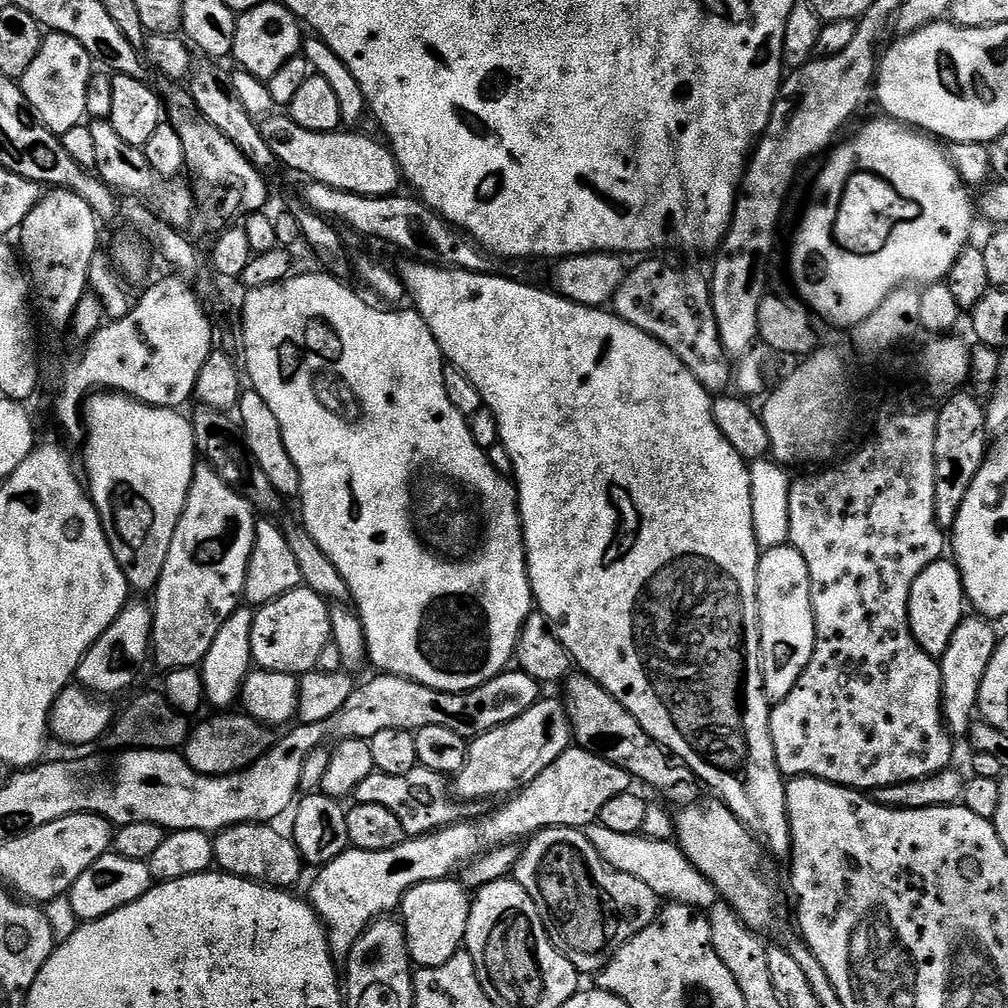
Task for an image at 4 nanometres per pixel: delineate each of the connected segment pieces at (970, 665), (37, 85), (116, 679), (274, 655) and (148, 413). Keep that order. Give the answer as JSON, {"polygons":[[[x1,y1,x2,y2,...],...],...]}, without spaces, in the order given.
{"polygons":[[[972,614,964,619,954,630,954,638,950,638,950,646,946,646,946,654,939,657,942,674,942,694,944,695,944,723,948,725,953,737,964,738,974,723,974,713,980,703,980,687,986,674,986,666,990,666,990,658,994,658,994,650,998,643,998,635,987,619]],[[49,31,41,39,38,54,22,78,23,92,28,99,27,107,34,113,36,120,50,131,58,136,66,134,66,130,78,126,85,119,86,90,93,75,94,62,88,51,74,42,74,38]],[[129,602,114,618,114,622,90,646,90,650,82,658,74,677,80,688,100,698,111,698,124,692,136,680,136,671,150,660,152,634,154,631,154,612,144,604]],[[301,586,263,605,252,618,252,663,257,669,307,674,316,668,322,649,332,639,332,614,327,599]],[[107,390,89,395,82,405,82,423,85,430,82,437,83,475,86,477,86,491,92,498,96,513,100,515,106,538,133,593,155,593,156,583,162,578,162,566,166,566,166,554,170,554,170,542,174,542,174,530,178,530,178,522,186,506,192,475,196,473,196,435,191,419,182,413,183,411,174,408,143,404,135,396]]]}

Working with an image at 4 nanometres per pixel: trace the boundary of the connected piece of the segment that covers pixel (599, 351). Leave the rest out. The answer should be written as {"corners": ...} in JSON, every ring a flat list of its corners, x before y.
{"corners":[[432,262,408,263,412,264,404,264,401,268,398,268,398,275,401,283,404,284,407,299,409,301,412,299,416,303,413,304,415,311,419,312,426,322,430,334,434,334,445,361,451,367,458,369,472,383,474,390,478,390,481,405,491,412,496,420,498,434,500,435,499,443,502,448,504,444,505,453,503,452,503,455,510,465,510,470,512,466,513,473,511,472,511,475,514,477,516,503,520,505,520,526,524,530,524,552,528,556,528,577,530,578,535,607,548,621,552,632,558,638,558,642,562,646,566,646,566,650,572,655,573,665,583,675,602,685,627,712,634,714,638,726,642,726,642,730,646,730,646,734,650,734,650,738,657,740,661,746,668,749,671,755,677,756,683,764,690,766,690,770,695,774,701,785,705,789,713,788,717,792,713,793,739,818,741,824,760,841,767,851,769,848,776,856,791,857,792,835,790,834,790,822,788,821,786,790,784,789,786,777,778,770,778,762,774,758,774,742,770,738,772,708,768,695,764,692,764,671,760,668,760,608,756,604,756,571,760,565,762,549,754,534,752,491,750,490,750,474,748,473,750,464,749,461,742,459,738,454,738,450,734,450,734,446,730,446,730,442,726,442,722,430,718,430,712,413,713,397,703,388,702,382,698,382,698,378,694,378,694,374,690,374,688,367,666,345,658,342,652,336,647,336,642,330,638,330,638,326,630,326,630,322,618,318,611,311,604,308,587,308,581,304,564,300,551,290,543,292,540,288,531,288,528,284,519,284,516,280,507,280,504,276,496,276,497,274,468,272,464,268,445,268]]}

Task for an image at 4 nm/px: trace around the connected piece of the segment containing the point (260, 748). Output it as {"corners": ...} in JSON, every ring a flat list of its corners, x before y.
{"corners":[[216,714,213,720,204,720,197,728,195,725,191,729,182,755,196,772,207,776,228,776,231,772,250,767,272,747,274,736,271,736,272,732,265,725,245,714,228,715,232,714]]}

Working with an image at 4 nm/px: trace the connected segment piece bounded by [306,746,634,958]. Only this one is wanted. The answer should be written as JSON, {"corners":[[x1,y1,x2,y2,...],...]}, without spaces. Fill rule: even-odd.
{"corners":[[569,746,534,782,515,793,502,808,481,820,461,819,459,824,440,828,427,836,405,838,394,850,358,850,348,847,319,869,312,889,306,893,314,911,328,932,333,957,346,958,374,920,387,917,399,909,404,896,414,886,431,880,447,880,478,857,496,848,527,841,544,828,579,828,599,821,602,806,610,798,629,791,634,781,618,766,606,762,593,752]]}

